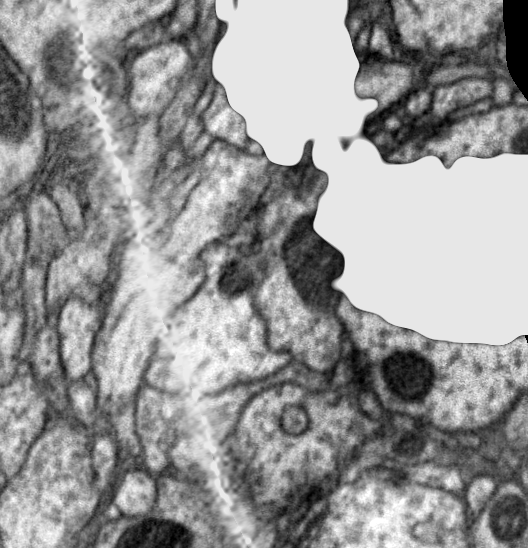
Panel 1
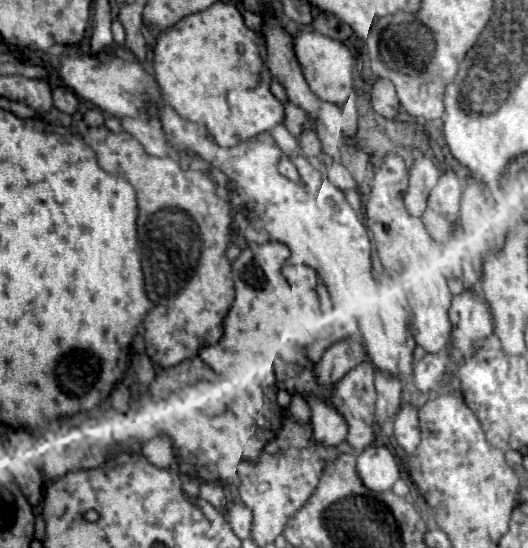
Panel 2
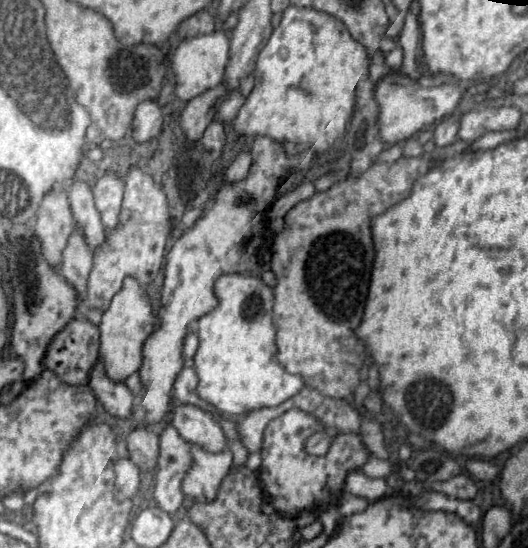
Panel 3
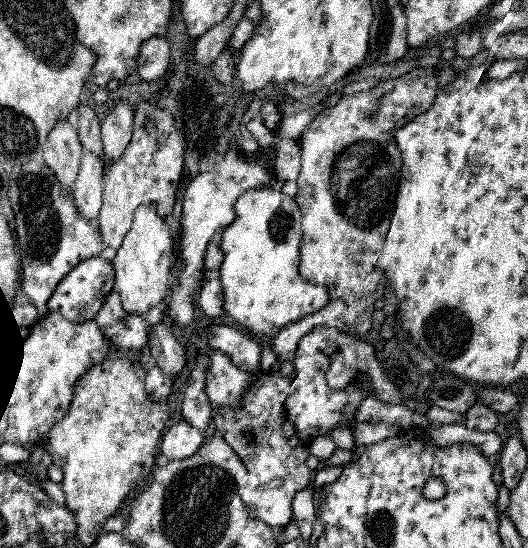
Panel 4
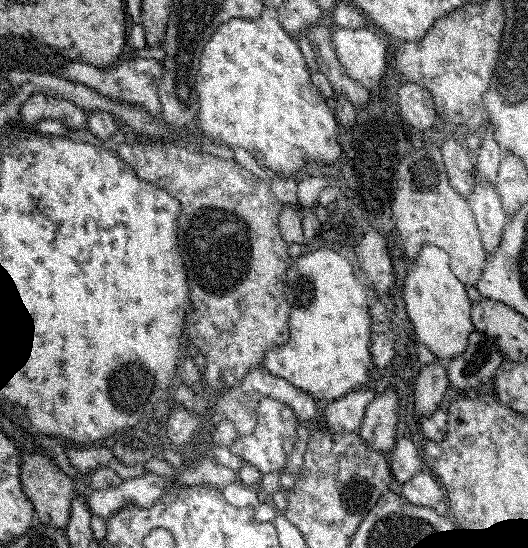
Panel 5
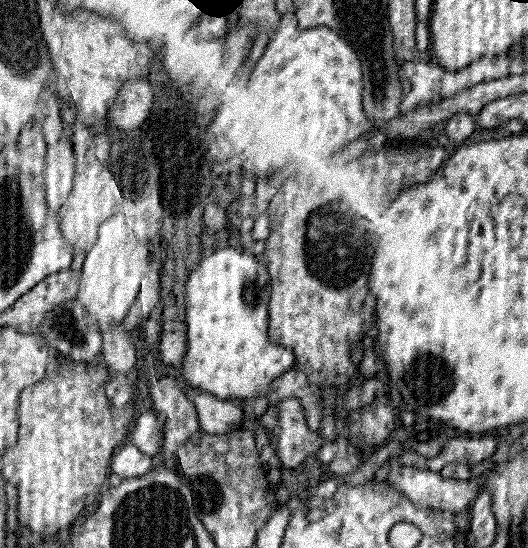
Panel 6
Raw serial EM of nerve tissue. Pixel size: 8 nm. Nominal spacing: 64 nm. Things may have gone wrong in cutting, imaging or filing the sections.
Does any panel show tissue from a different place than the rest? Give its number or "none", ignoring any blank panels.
none

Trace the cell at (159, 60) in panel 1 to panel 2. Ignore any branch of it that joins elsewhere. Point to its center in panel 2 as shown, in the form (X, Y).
(328, 66)

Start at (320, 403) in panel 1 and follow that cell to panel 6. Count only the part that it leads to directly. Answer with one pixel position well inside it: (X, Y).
(291, 439)

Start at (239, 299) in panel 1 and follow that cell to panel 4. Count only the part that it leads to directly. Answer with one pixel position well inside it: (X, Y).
(262, 291)

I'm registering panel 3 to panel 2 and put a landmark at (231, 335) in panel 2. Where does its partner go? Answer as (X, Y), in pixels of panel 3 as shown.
(275, 362)

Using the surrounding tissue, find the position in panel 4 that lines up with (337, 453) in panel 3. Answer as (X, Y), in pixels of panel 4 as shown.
(355, 385)

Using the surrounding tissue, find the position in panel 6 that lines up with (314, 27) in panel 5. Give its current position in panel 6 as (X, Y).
(245, 36)

